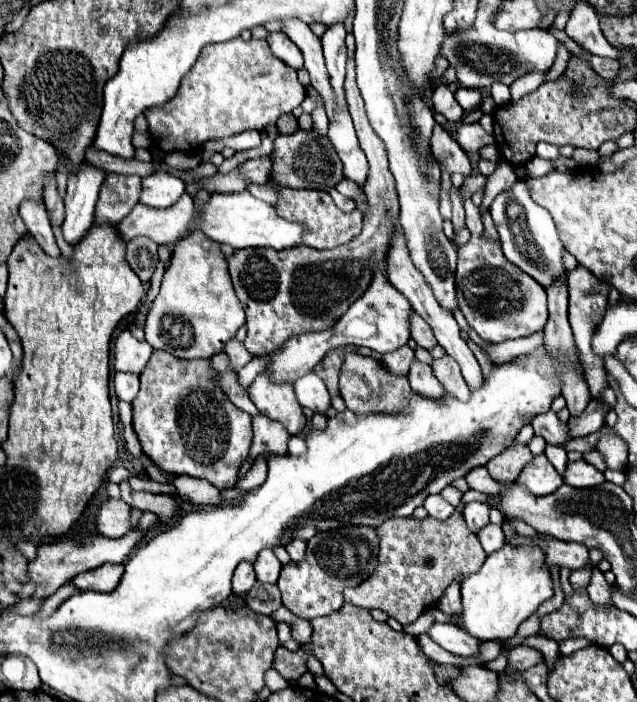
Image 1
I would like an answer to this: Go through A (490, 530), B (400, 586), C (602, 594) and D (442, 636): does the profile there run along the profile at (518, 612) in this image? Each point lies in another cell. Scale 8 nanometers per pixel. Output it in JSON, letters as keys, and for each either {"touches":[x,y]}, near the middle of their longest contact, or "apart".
{"A":{"touches":[496,550]},"B":{"touches":[476,570]},"C":"apart","D":{"touches":[460,629]}}

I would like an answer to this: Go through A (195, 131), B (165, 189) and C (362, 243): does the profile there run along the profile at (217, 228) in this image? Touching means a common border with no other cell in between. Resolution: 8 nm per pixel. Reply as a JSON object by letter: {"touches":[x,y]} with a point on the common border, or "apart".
{"A":"apart","B":"apart","C":{"touches":[269,247]}}

